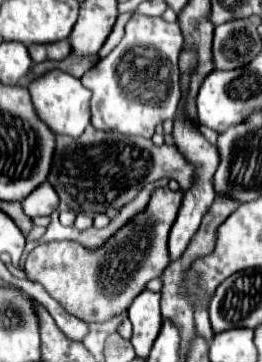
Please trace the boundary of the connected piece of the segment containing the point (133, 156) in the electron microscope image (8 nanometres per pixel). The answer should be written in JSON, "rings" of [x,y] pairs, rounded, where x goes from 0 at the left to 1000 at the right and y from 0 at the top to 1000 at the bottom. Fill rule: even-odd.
{"rings":[[[351,345],[328,351],[321,373],[282,384],[260,373],[214,373],[206,439],[183,478],[183,506],[221,533],[229,555],[290,588],[405,588],[405,577],[458,577],[504,555],[527,528],[611,489],[672,494],[687,522],[710,528],[740,506],[740,456],[687,428],[664,401],[595,406],[573,384],[496,378],[443,362],[374,362]],[[374,544],[374,577],[366,577]]]}

